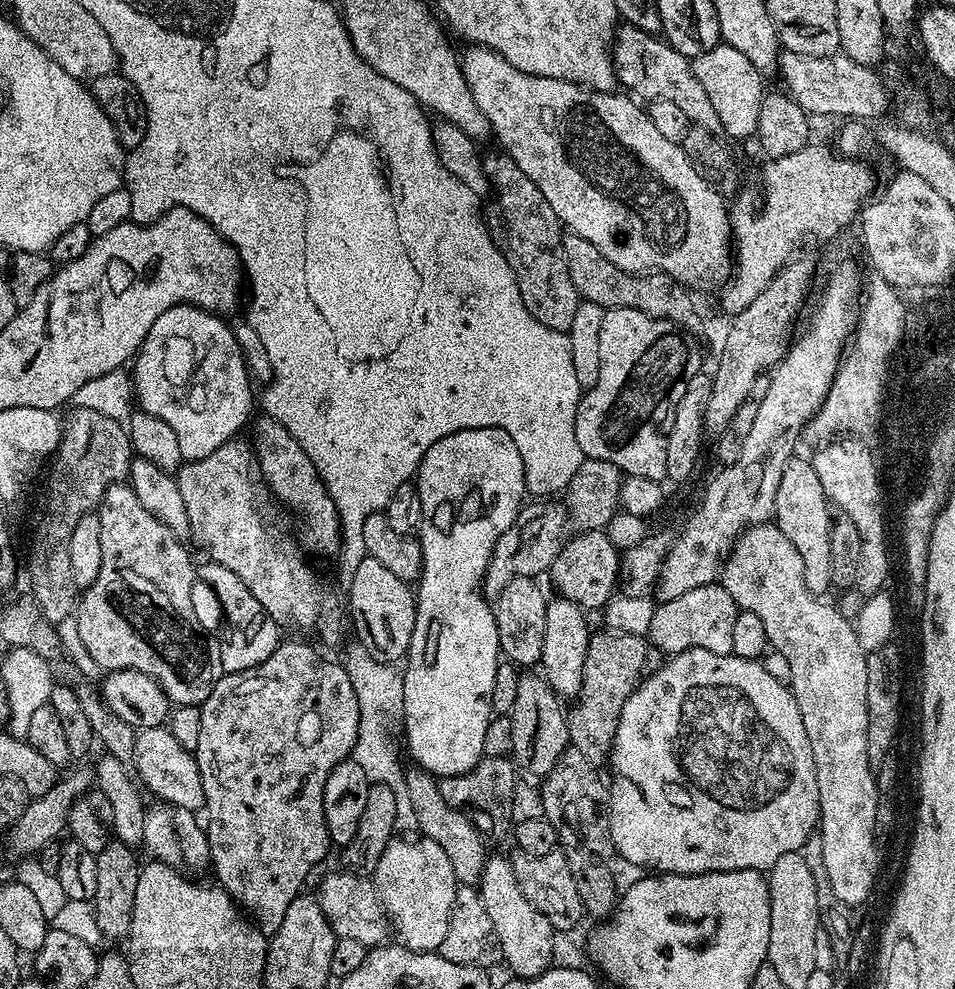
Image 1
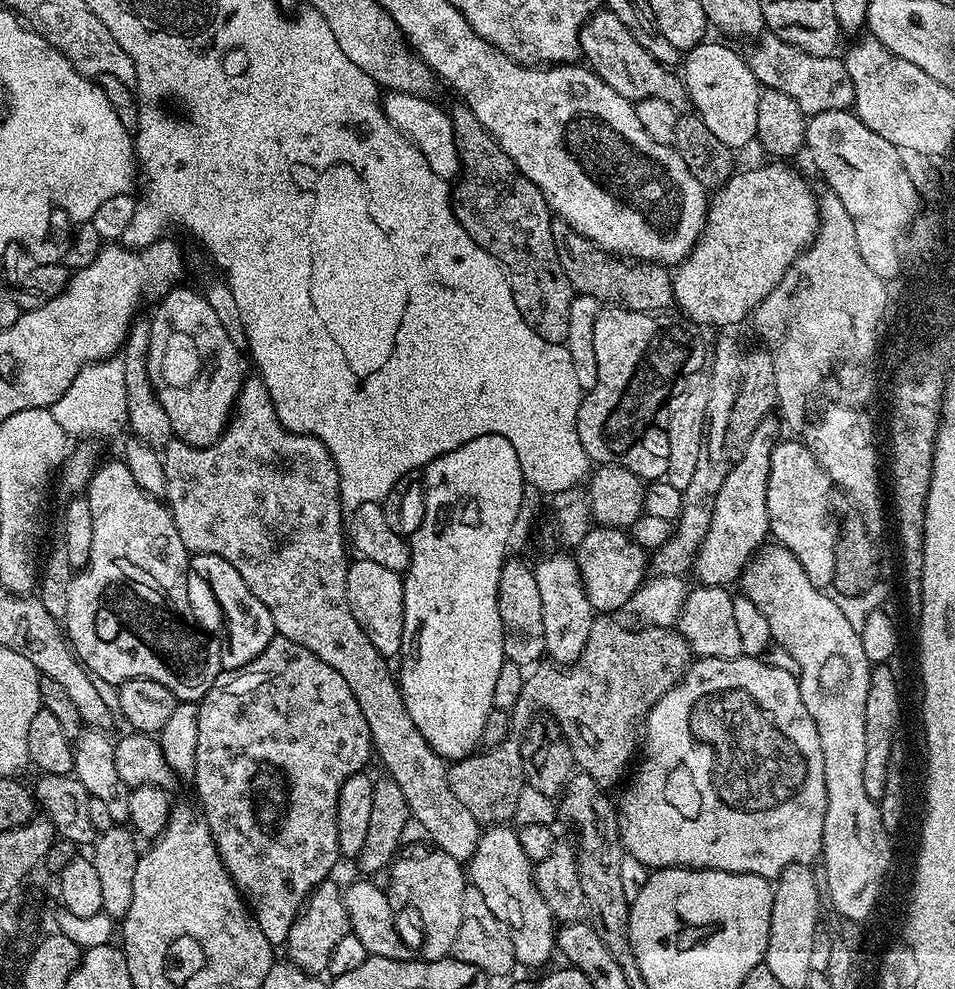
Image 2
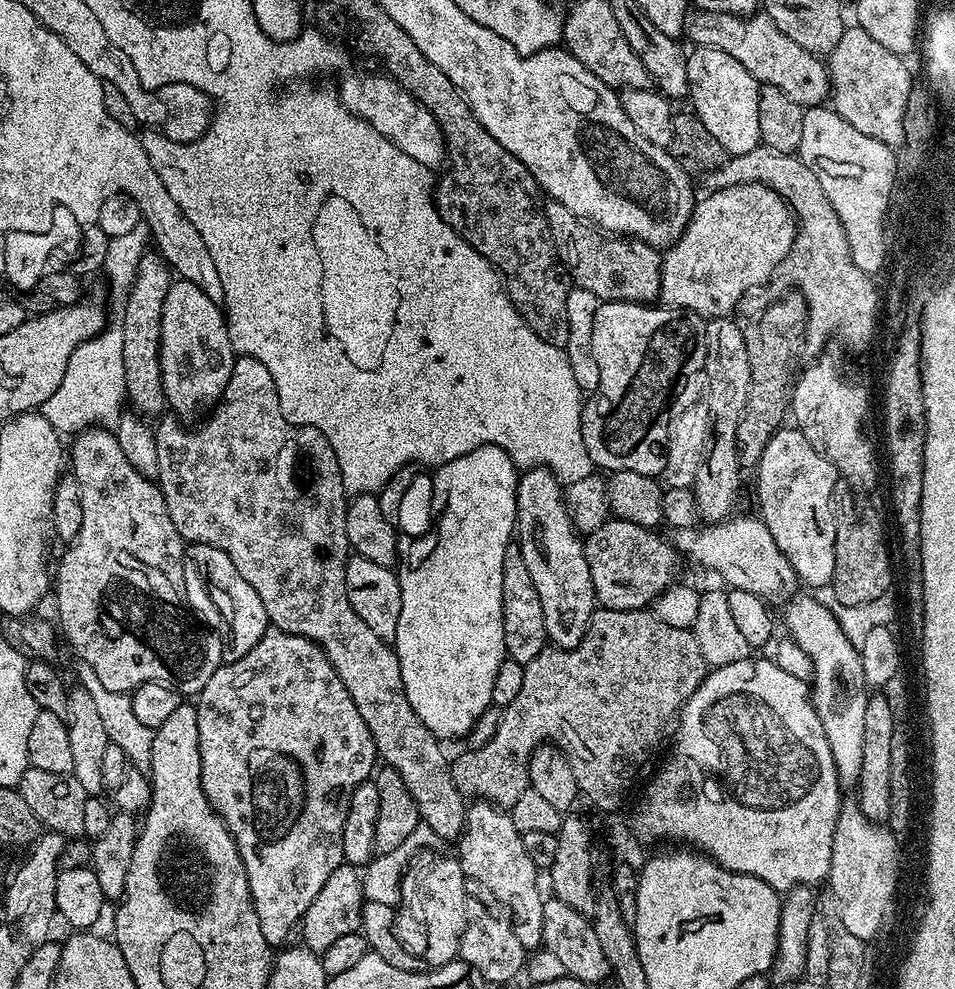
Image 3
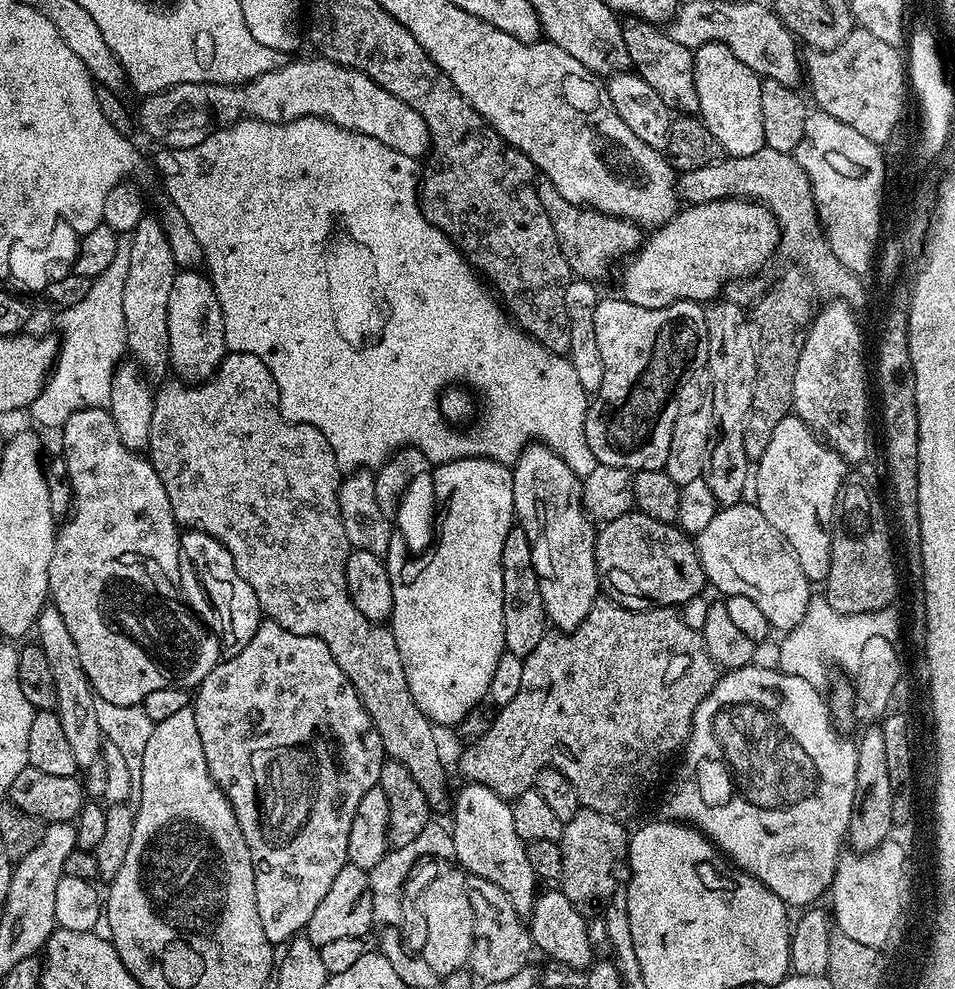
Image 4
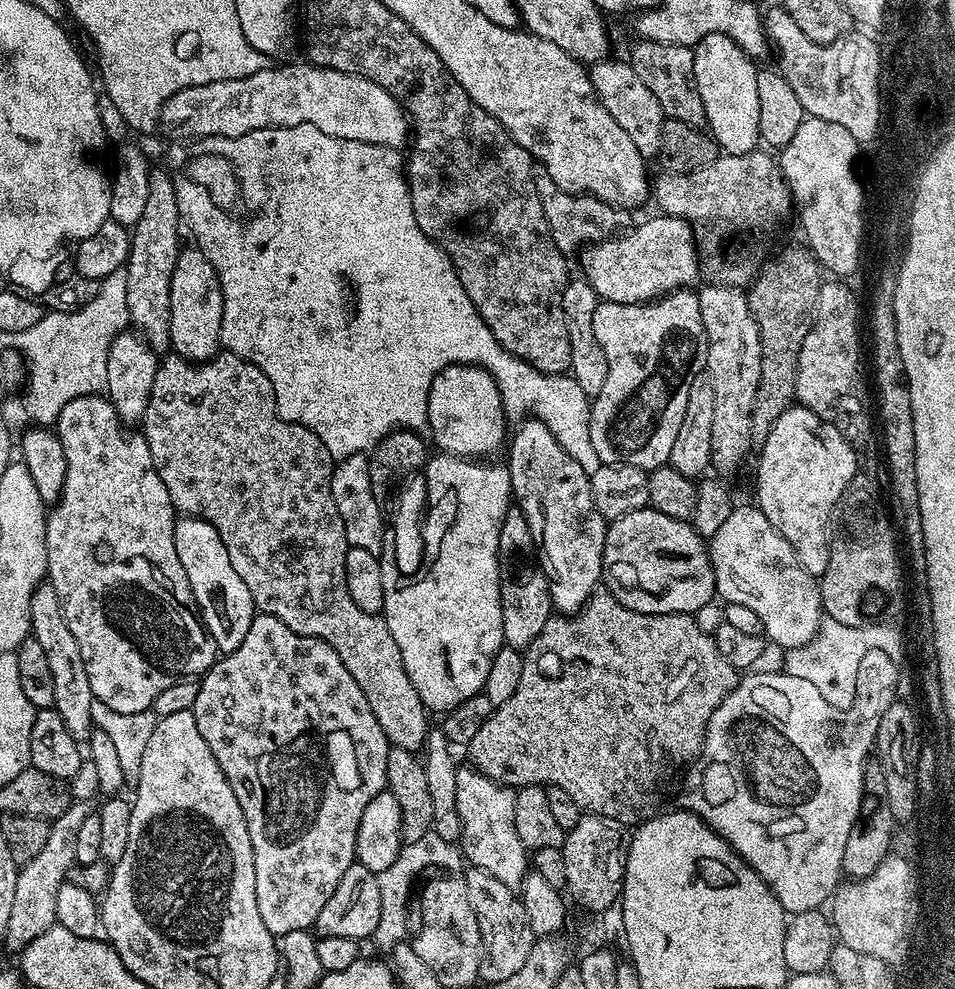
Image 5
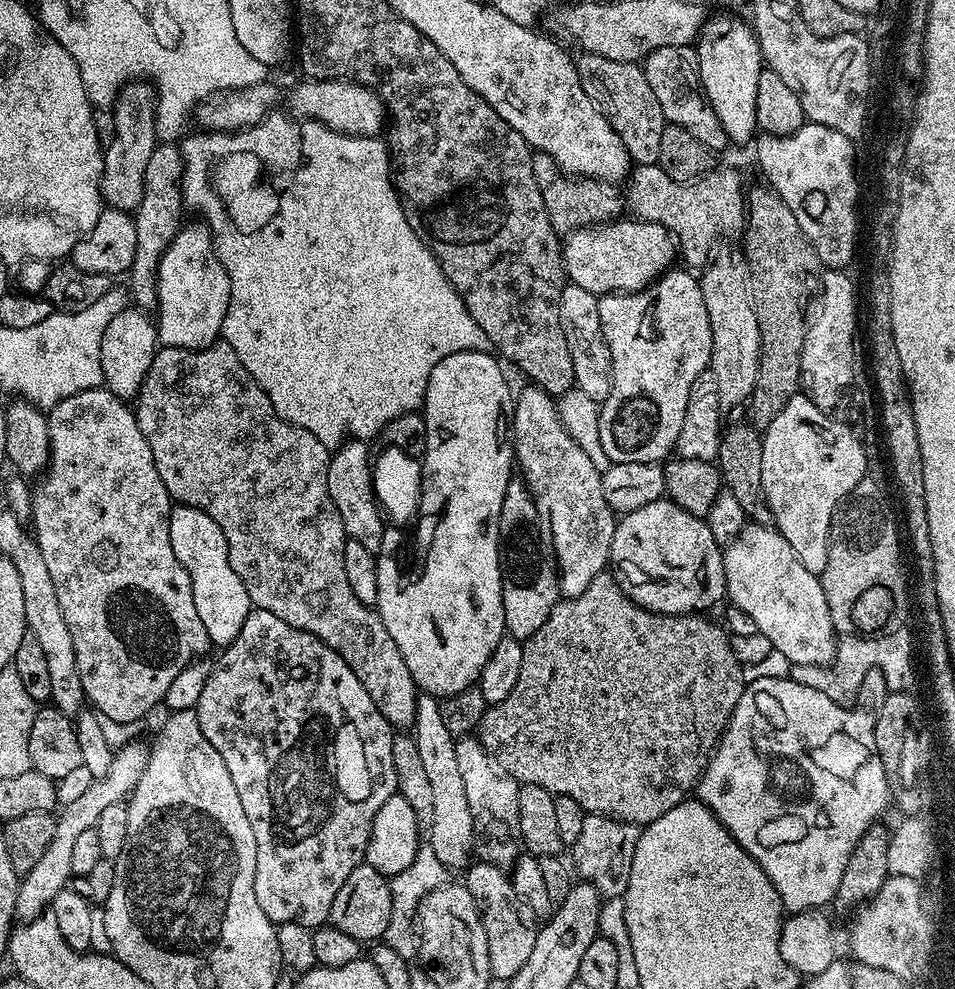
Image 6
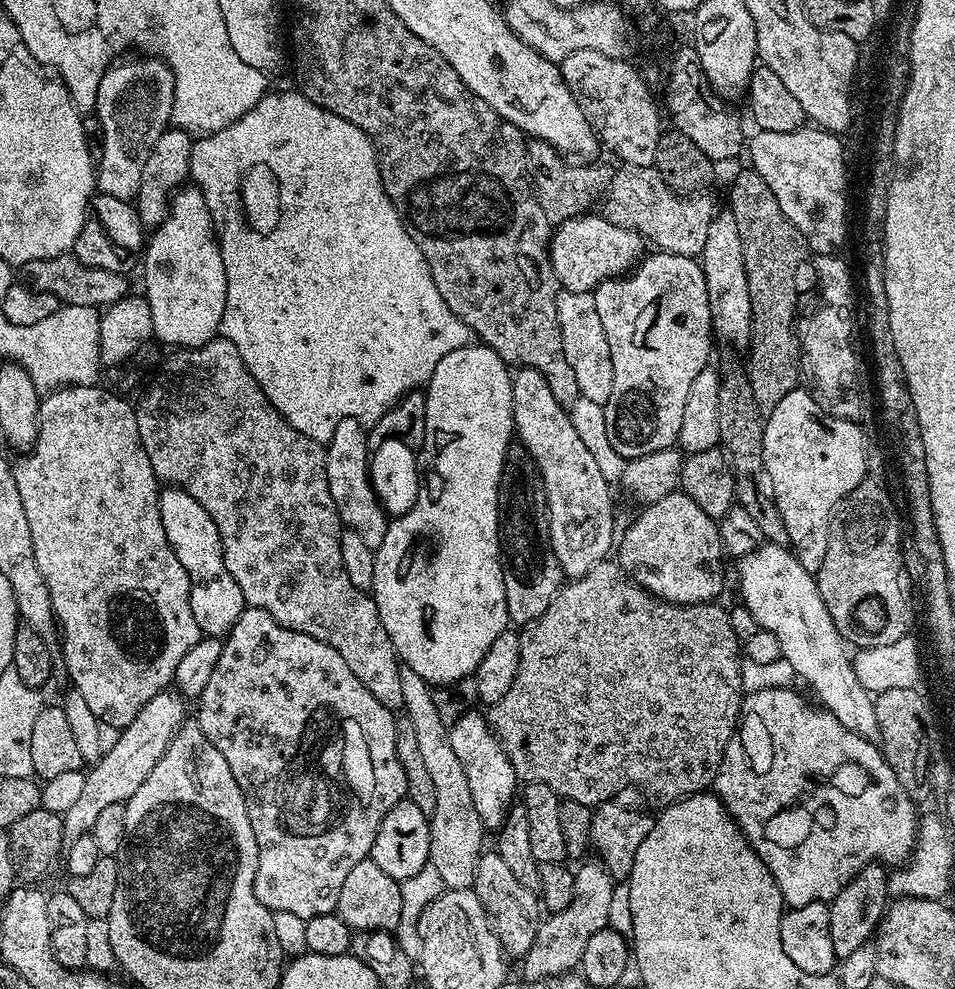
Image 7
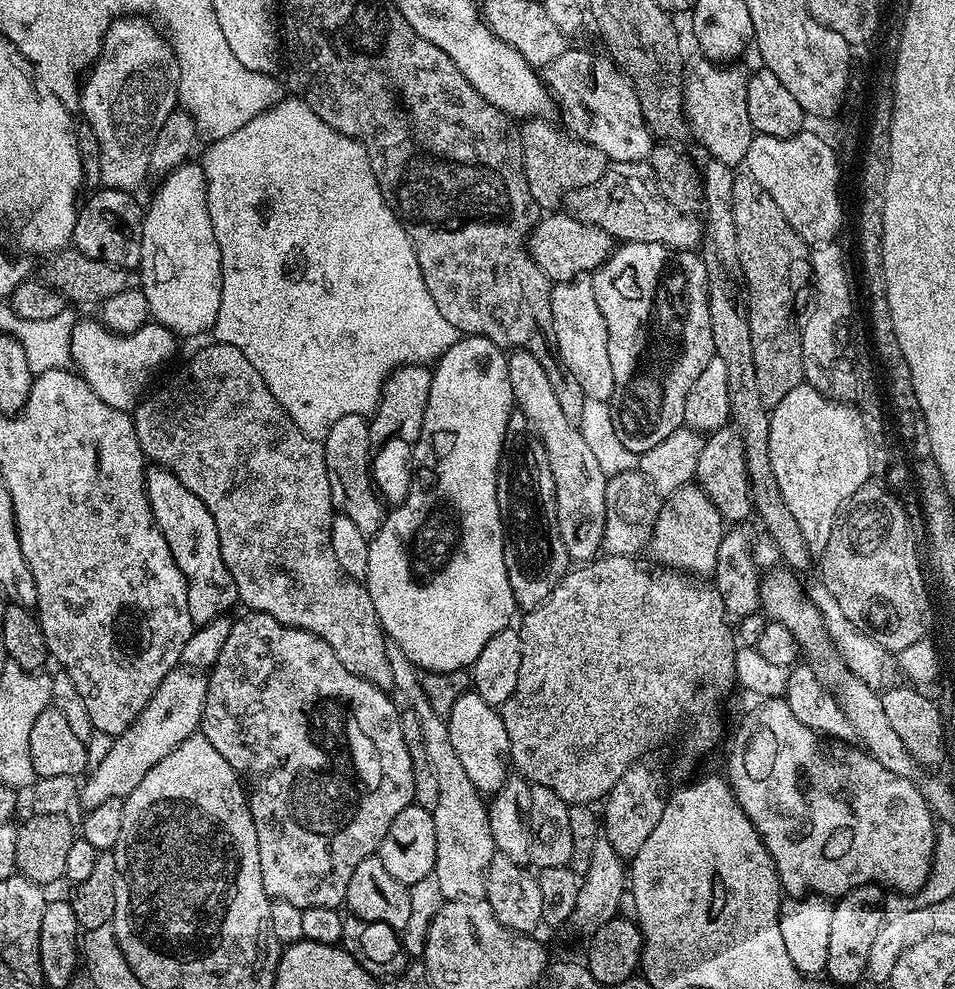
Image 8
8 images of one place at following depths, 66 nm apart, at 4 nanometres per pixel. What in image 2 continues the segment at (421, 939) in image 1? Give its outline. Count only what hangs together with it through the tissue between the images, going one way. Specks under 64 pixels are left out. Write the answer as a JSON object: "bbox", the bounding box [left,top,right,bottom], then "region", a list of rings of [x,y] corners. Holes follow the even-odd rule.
{"bbox":[391,850,466,960],"region":[[[432,850],[429,856],[408,856],[405,860],[397,859],[391,865],[392,888],[391,891],[404,899],[407,907],[416,908],[424,923],[424,944],[422,956],[425,960],[443,960],[449,955],[458,938],[458,926],[462,926],[462,894],[466,883],[466,872],[461,861],[450,858],[450,854],[439,850]]]}

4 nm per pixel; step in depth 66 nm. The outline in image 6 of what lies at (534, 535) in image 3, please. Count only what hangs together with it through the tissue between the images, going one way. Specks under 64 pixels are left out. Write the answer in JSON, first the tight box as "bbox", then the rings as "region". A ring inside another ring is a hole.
{"bbox":[510,386,617,597],"region":[[[535,386],[527,387],[515,393],[516,413],[513,411],[510,416],[514,464],[524,483],[532,491],[541,521],[546,522],[547,535],[548,532],[552,535],[550,552],[560,577],[561,597],[581,596],[594,577],[609,567],[610,542],[614,538],[617,517],[608,507],[606,498],[602,494],[601,469],[596,468],[594,462],[590,462],[590,458],[582,450],[582,446],[578,446],[578,442],[570,438],[566,426],[560,421],[557,401],[549,396],[546,390]]]}

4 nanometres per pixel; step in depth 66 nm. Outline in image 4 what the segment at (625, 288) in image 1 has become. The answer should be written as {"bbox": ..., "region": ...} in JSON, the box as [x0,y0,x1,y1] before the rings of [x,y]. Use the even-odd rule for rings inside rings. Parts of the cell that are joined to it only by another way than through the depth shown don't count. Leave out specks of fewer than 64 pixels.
{"bbox":[536,178,646,282],"region":[[[546,178],[537,179],[536,189],[546,210],[546,218],[550,218],[550,226],[554,226],[554,238],[558,238],[558,246],[570,266],[573,277],[600,282],[619,256],[627,257],[635,253],[646,239],[640,225],[632,220],[626,220],[623,216],[608,216],[596,208],[570,202],[562,198],[554,182]]]}

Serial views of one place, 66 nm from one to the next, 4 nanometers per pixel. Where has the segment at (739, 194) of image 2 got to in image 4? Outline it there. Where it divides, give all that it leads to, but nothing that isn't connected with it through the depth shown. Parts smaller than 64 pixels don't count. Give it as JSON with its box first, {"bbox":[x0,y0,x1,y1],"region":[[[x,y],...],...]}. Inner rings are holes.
{"bbox":[619,198,780,308],"region":[[[729,198],[705,204],[688,204],[677,211],[670,222],[660,225],[645,239],[638,251],[627,261],[620,280],[619,295],[634,306],[665,308],[675,300],[712,302],[721,295],[728,280],[759,273],[780,246],[780,223],[765,204],[754,200]]]}

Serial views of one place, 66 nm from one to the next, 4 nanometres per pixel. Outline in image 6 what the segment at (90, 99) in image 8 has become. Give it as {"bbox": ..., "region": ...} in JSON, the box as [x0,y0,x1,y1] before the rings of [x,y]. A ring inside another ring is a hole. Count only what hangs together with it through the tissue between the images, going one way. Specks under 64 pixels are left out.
{"bbox":[98,82,158,214],"region":[[[129,82],[121,87],[114,101],[114,142],[103,149],[102,171],[98,176],[100,194],[107,207],[132,214],[142,202],[142,178],[146,178],[146,162],[150,162],[150,154],[154,154],[158,143],[157,99],[151,83]]]}

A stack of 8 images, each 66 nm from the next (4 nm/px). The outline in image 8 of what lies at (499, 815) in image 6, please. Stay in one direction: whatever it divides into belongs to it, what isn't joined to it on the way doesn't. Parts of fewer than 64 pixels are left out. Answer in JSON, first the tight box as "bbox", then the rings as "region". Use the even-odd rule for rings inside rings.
{"bbox":[447,690,510,794],"region":[[[474,690],[462,692],[447,717],[450,730],[450,742],[470,782],[482,794],[493,794],[499,791],[510,777],[510,753],[508,735],[499,711],[486,703]]]}

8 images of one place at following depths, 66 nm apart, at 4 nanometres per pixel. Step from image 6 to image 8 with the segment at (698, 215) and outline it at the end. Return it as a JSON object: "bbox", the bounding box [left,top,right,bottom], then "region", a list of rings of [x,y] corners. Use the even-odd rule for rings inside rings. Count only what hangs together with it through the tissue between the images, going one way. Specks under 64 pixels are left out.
{"bbox":[566,163,702,250],"region":[[[609,163],[606,174],[598,182],[577,188],[566,197],[567,215],[606,230],[613,241],[658,242],[668,248],[692,250],[702,240],[702,224],[695,215],[670,206],[656,185],[651,163]]]}

